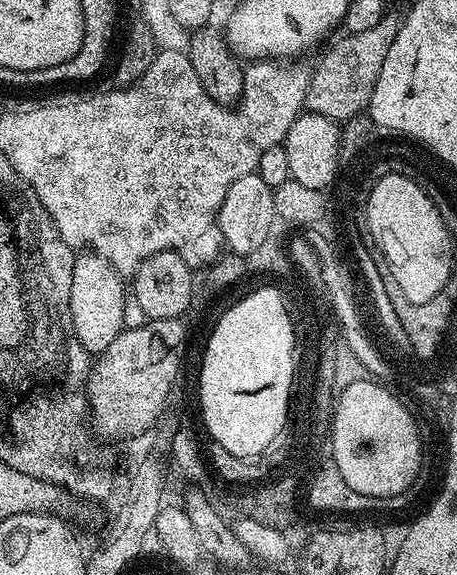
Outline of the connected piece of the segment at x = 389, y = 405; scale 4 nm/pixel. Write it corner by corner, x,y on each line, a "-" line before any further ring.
357,381
338,392
335,404
339,408
339,419
333,421
333,457
338,458
347,482
369,497
391,495
392,491
407,487
407,478
413,474
414,463
419,463
415,445
420,437
419,430
412,426
415,419
401,401
379,381

